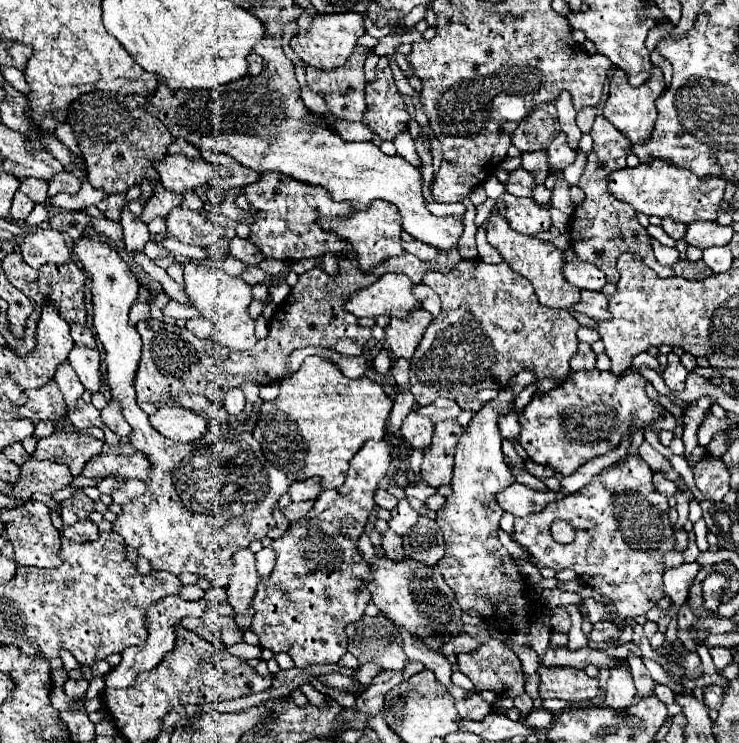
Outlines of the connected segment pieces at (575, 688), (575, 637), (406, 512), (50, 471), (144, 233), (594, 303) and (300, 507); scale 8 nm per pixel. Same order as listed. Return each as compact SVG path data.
M540 666L538 676L540 676L538 690L542 698L562 698L568 702L580 702L598 696L598 680L588 678L584 670Z
M566 606L566 610L570 612L570 618L572 618L572 628L570 628L570 634L568 634L568 646L570 650L578 650L578 648L588 648L588 638L584 636L582 632L582 620L580 620L580 614L576 612L576 608L572 606Z
M400 500L398 506L390 514L392 514L392 518L390 518L388 524L400 536L404 532L408 532L416 524L416 520L418 520L418 512L408 504L408 500Z
M30 458L20 466L18 480L4 494L14 498L16 502L26 502L34 492L52 494L64 486L70 486L70 482L72 482L72 474L68 472L68 468L64 468L64 464L56 464L48 460L40 462Z
M126 194L126 200L124 200L124 210L122 210L122 216L120 216L120 224L124 228L124 244L126 244L126 252L132 254L134 250L144 250L146 242L150 242L150 232L148 232L148 226L136 216L130 212L128 204L134 200L132 194Z
M582 290L582 304L578 304L574 310L580 314L586 314L588 318L600 322L600 320L610 320L608 312L608 296L602 292L588 292Z
M308 500L308 502L300 502L300 504L290 504L288 508L284 508L284 516L290 520L290 522L298 522L302 520L314 506L314 500Z

